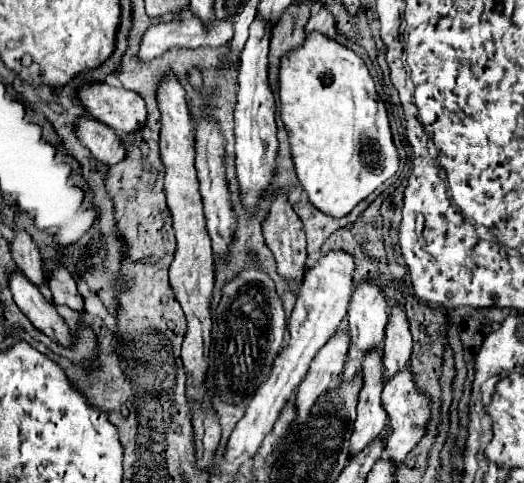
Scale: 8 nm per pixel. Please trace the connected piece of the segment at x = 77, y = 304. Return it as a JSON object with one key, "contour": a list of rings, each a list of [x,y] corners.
{"contour":[[[58,264],[56,270],[52,272],[52,276],[48,278],[48,288],[52,290],[56,304],[64,304],[64,306],[68,306],[80,314],[84,312],[84,300],[78,294],[76,282],[62,264]]]}

